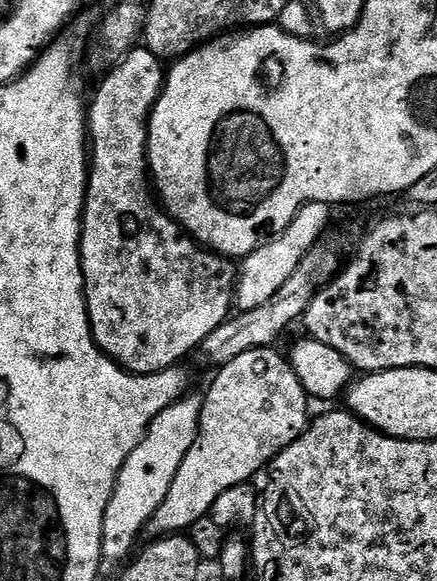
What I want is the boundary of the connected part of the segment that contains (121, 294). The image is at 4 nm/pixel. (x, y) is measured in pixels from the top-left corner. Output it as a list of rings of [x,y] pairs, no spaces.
[[[135,47],[124,54],[122,60],[109,70],[110,73],[98,85],[98,90],[88,101],[86,114],[86,131],[88,134],[88,160],[90,163],[90,178],[86,184],[86,202],[82,211],[82,241],[78,244],[78,250],[82,256],[82,278],[84,279],[86,294],[86,313],[90,317],[90,330],[94,341],[107,357],[121,365],[128,373],[141,375],[143,373],[159,373],[161,369],[173,369],[179,364],[181,357],[186,357],[190,352],[197,350],[202,340],[216,327],[220,327],[231,316],[234,290],[236,288],[236,265],[229,257],[214,252],[198,244],[160,204],[155,190],[152,188],[152,178],[148,172],[146,163],[146,131],[148,118],[158,102],[158,96],[162,93],[162,87],[166,84],[167,70],[161,57],[152,55],[152,51],[145,47]]]

